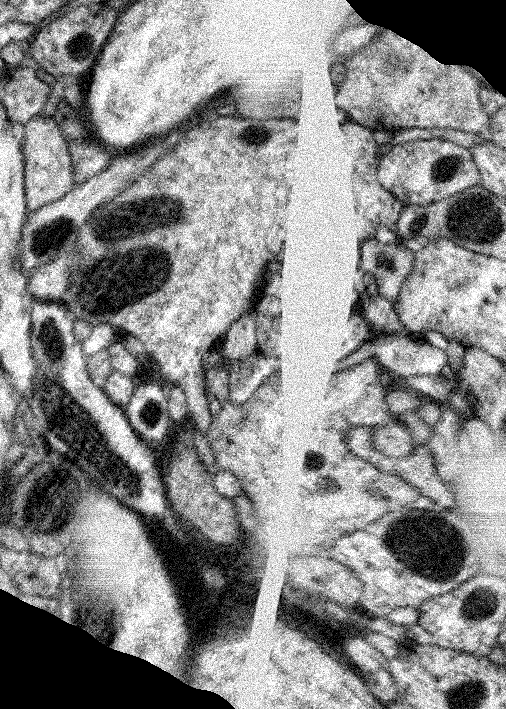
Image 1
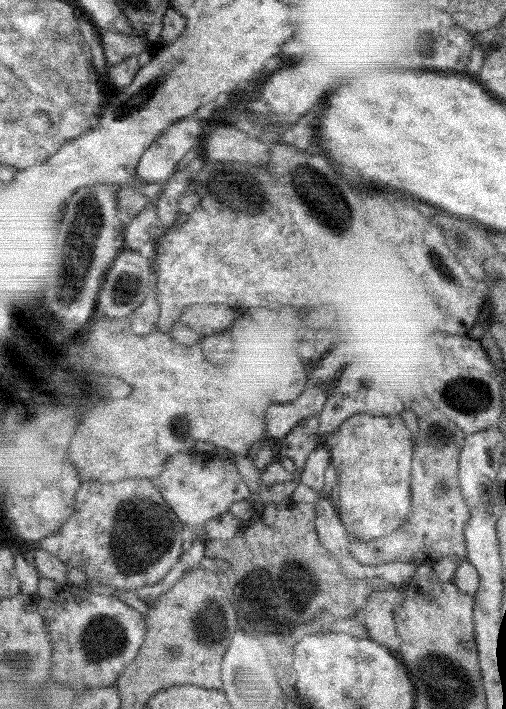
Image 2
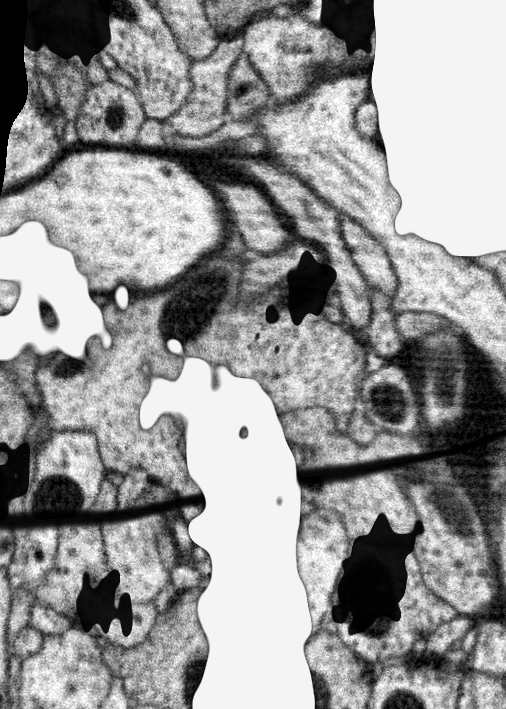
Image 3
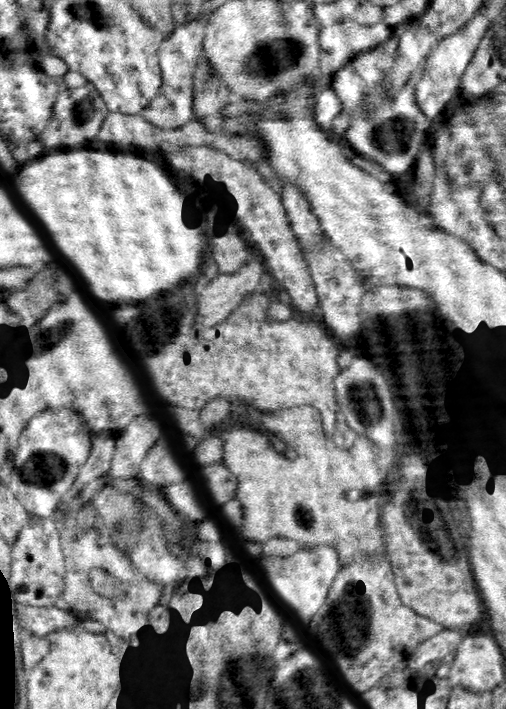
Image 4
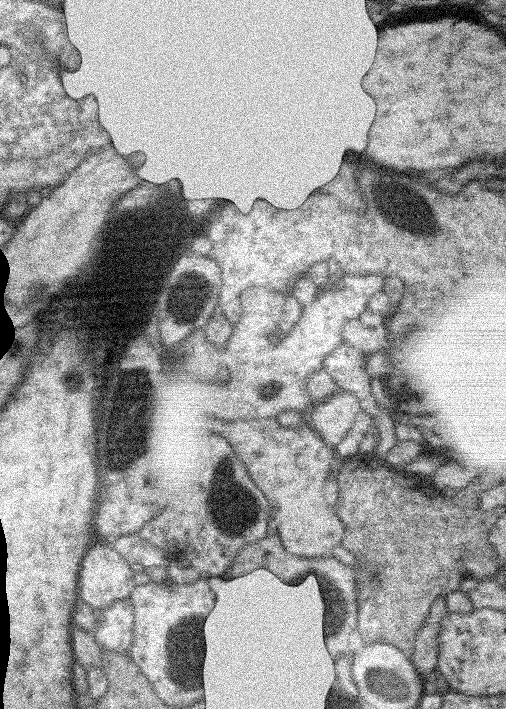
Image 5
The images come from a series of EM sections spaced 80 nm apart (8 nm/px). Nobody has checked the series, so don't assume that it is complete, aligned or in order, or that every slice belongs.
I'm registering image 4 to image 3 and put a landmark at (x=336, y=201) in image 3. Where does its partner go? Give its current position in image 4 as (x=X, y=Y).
(x=285, y=190)

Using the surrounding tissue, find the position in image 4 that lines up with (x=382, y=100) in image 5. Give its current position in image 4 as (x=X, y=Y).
(x=154, y=236)

